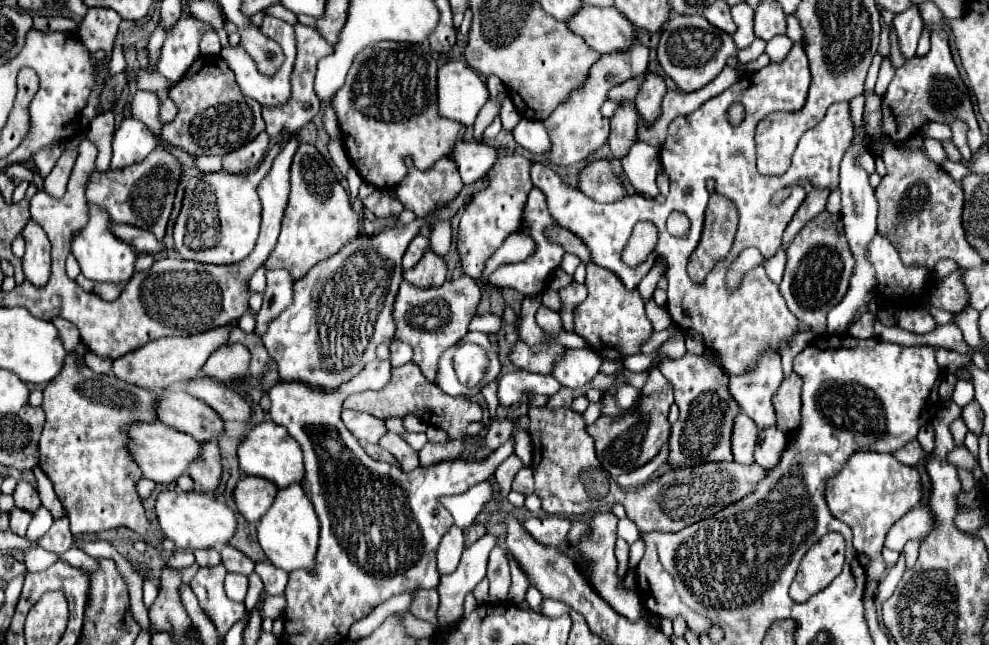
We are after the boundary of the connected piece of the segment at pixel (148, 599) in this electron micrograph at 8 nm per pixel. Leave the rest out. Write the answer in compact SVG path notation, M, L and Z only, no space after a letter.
M145 580L145 582L143 582L143 604L145 604L145 608L147 608L147 610L149 610L149 608L151 608L151 604L155 602L157 592L159 592L159 590L157 590L149 580Z

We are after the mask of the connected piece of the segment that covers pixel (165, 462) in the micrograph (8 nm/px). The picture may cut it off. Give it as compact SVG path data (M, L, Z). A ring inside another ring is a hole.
M133 422L127 426L127 444L125 444L127 452L131 452L131 458L135 460L135 464L139 464L141 472L145 478L153 480L153 482L173 482L177 476L185 474L189 462L193 462L199 456L199 442L189 436L183 434L171 426L165 426L161 422Z

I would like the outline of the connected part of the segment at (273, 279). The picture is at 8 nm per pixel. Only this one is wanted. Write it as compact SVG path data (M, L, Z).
M269 270L267 272L267 288L263 294L263 306L257 316L255 332L261 336L267 330L267 324L291 304L293 298L293 278L285 270Z

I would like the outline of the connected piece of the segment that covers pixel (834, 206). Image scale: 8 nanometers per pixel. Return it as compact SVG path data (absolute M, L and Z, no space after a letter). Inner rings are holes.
M835 188L831 194L829 194L829 198L827 198L827 212L831 212L831 214L839 214L841 212L841 192L839 192L839 188Z

